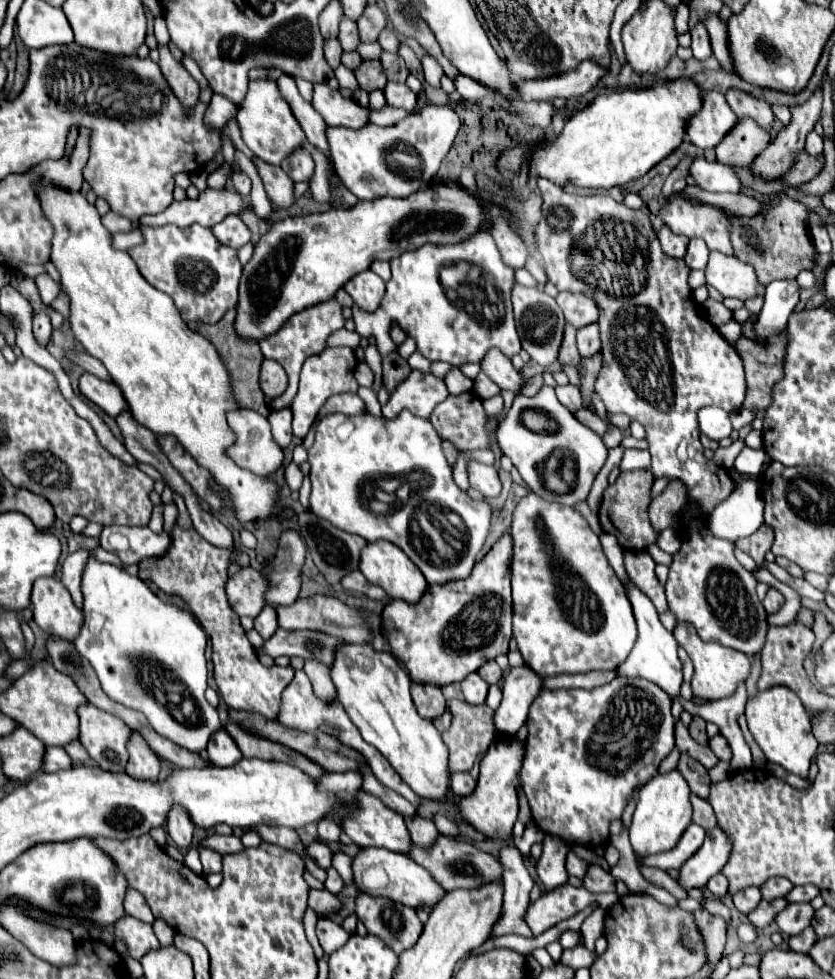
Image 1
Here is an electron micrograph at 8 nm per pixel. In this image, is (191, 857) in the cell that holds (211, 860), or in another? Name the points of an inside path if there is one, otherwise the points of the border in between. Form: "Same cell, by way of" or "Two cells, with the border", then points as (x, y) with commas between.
Two cells, with the border (198, 848), (200, 853), (200, 860), (202, 863), (202, 875)

